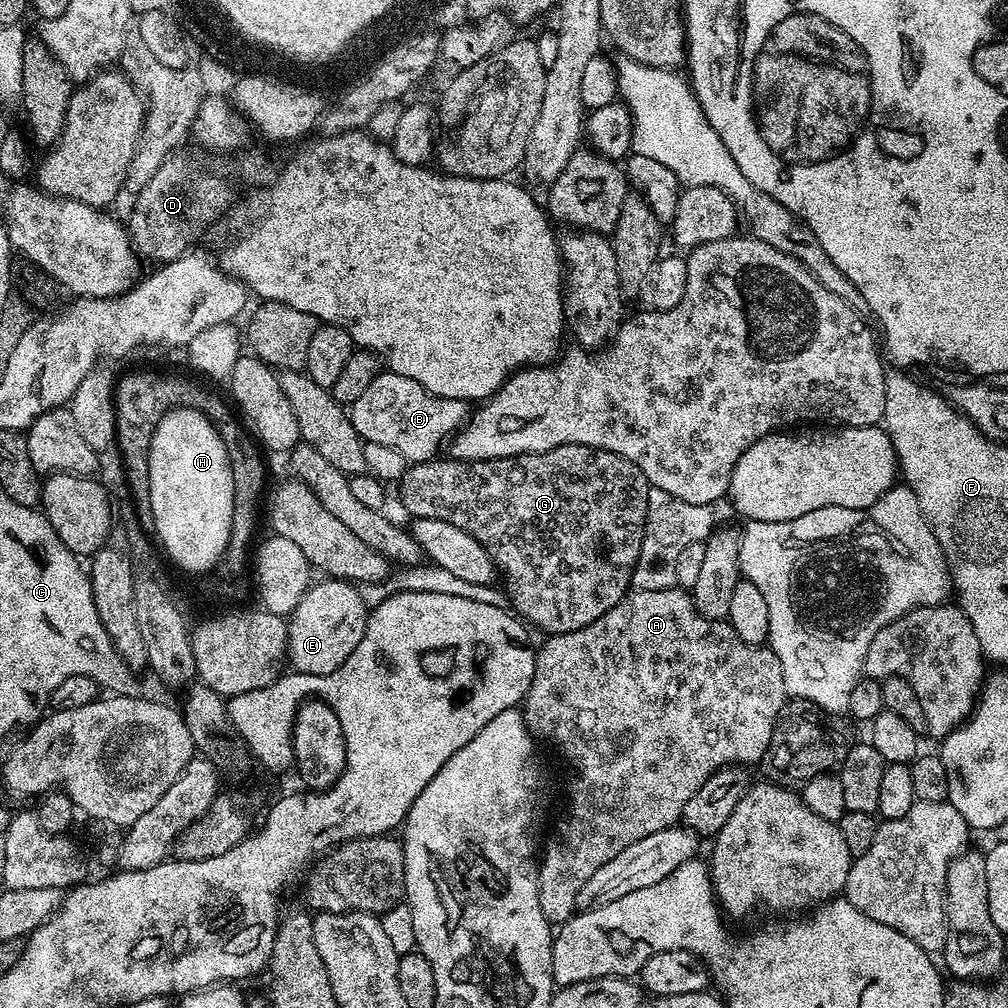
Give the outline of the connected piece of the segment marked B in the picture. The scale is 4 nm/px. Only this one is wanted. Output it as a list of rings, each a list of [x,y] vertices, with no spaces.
[[[391,370],[381,371],[374,382],[370,382],[362,398],[350,406],[352,425],[361,440],[378,442],[390,446],[402,454],[413,465],[428,460],[440,448],[440,443],[460,431],[470,415],[470,404],[466,400],[442,398],[430,394],[414,378],[406,378]]]

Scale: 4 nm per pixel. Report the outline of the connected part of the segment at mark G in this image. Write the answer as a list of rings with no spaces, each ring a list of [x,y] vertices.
[[[563,444],[554,450],[525,456],[501,456],[495,460],[471,462],[452,460],[450,466],[452,466],[453,484],[408,484],[409,482],[404,482],[399,485],[399,488],[401,487],[400,500],[404,503],[405,510],[409,512],[409,517],[438,518],[442,522],[451,522],[453,526],[458,526],[458,530],[466,530],[466,534],[474,537],[490,554],[502,580],[504,576],[503,587],[506,589],[508,603],[519,619],[527,622],[533,629],[534,627],[541,628],[544,634],[557,636],[574,630],[582,630],[582,626],[590,626],[590,622],[602,618],[606,610],[610,610],[623,596],[628,595],[632,583],[632,571],[636,568],[642,550],[644,519],[648,510],[650,487],[646,474],[642,474],[642,470],[634,466],[634,462],[601,448],[591,448],[581,444]]]

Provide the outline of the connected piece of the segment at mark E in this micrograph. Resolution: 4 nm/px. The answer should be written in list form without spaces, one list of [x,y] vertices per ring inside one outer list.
[[[335,578],[321,581],[321,584],[313,583],[309,587],[291,616],[287,617],[288,664],[297,672],[315,676],[325,676],[338,670],[338,666],[354,654],[354,646],[362,642],[370,611],[362,602],[357,585]]]

